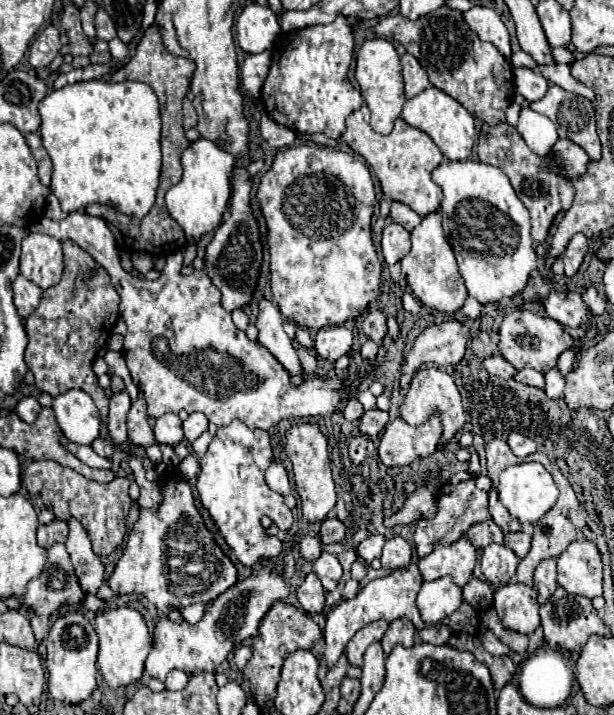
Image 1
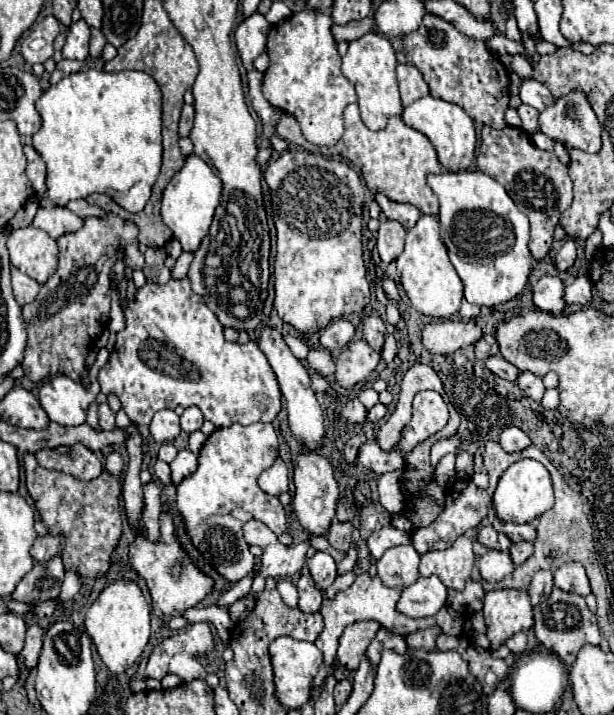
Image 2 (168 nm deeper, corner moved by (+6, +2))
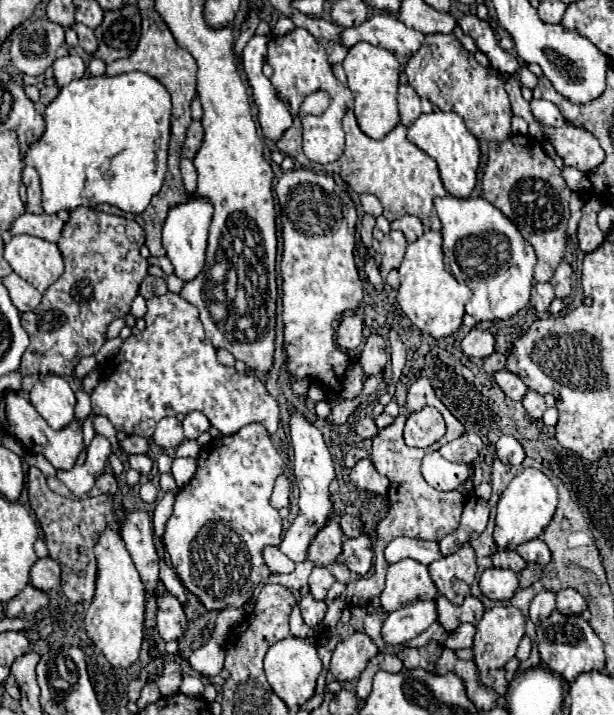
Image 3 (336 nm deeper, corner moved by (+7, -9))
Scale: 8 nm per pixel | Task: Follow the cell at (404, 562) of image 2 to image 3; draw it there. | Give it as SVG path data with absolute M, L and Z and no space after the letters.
M402 559L388 567L386 587L380 593L380 601L386 611L396 611L416 599L434 599L436 593L428 567L414 559Z

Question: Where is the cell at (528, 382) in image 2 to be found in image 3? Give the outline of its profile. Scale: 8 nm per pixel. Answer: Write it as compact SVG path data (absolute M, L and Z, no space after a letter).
M528 391L528 393L524 395L522 403L524 403L526 411L530 413L530 417L534 417L534 419L540 419L542 413L544 413L544 409L546 409L544 397L542 397L540 393L536 393L536 391Z

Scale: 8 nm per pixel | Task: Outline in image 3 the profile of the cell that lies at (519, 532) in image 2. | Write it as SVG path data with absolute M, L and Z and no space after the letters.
M532 539L532 541L526 541L526 543L520 543L516 547L516 553L524 559L524 561L532 561L532 563L538 563L538 565L544 565L548 563L550 559L550 551L546 547L546 543L542 539Z

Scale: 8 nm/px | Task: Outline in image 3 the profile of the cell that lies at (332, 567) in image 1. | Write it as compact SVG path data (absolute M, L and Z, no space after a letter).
M316 565L316 567L312 569L312 573L310 573L308 579L308 585L310 593L314 595L314 599L322 601L322 599L326 597L328 589L332 587L332 583L334 583L334 577L332 577L332 573L330 573L326 567Z

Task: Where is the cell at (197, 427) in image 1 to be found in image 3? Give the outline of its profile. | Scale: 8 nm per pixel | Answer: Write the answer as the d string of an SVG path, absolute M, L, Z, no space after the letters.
M192 411L182 421L182 427L184 427L184 435L188 439L196 439L200 433L204 433L204 431L210 429L210 423L208 423L208 419L200 411Z

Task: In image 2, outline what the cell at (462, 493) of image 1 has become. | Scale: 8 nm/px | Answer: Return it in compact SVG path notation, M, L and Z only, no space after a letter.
M457 480L445 496L445 510L437 516L437 520L427 526L427 528L419 528L413 532L413 546L419 554L425 554L429 550L445 550L449 548L457 536L465 534L467 530L473 530L479 526L479 522L487 516L487 508L489 508L489 494L487 490L477 488L471 480Z

